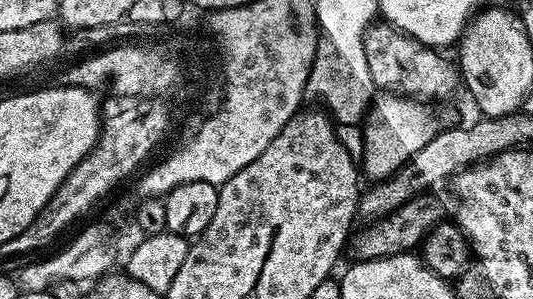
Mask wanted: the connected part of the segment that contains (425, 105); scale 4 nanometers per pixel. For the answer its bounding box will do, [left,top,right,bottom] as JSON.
[363,93,443,180]

